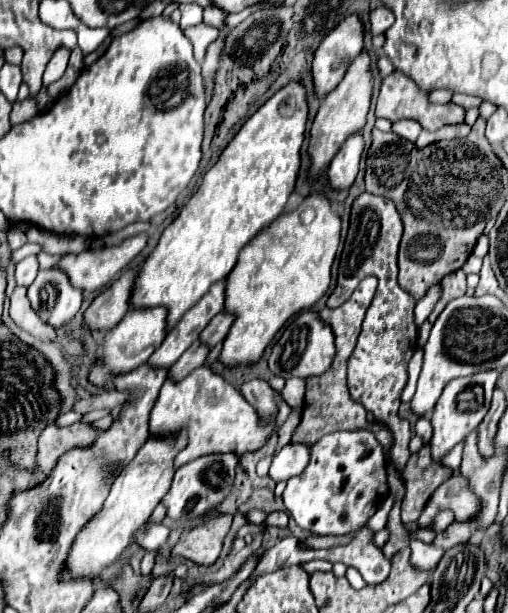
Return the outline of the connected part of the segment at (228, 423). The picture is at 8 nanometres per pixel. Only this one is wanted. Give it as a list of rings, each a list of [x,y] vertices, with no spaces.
[[[201,366],[193,370],[187,378],[179,382],[167,378],[151,410],[149,424],[151,424],[151,432],[155,434],[175,432],[181,430],[183,426],[189,430],[189,444],[183,452],[177,454],[175,460],[177,468],[205,454],[233,452],[241,456],[245,452],[257,452],[269,442],[271,434],[275,432],[275,418],[261,420],[257,410],[239,394],[239,390],[235,390],[209,366]]]

